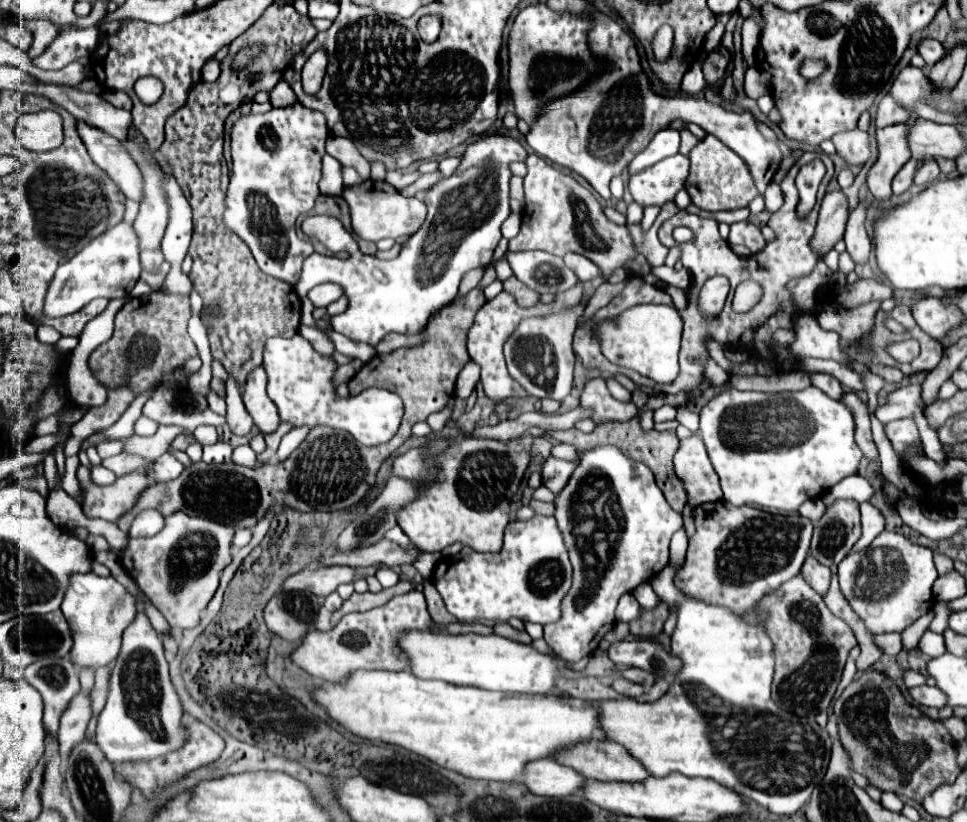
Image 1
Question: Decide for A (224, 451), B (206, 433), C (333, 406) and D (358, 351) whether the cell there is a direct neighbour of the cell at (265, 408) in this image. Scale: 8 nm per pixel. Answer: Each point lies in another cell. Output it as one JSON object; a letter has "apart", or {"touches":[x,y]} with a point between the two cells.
{"A":"apart","B":"apart","C":{"touches":[268,394]},"D":"apart"}

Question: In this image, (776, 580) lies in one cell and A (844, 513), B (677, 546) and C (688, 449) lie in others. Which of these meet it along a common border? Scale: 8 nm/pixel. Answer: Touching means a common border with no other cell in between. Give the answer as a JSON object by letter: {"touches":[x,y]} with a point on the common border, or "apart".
{"A":{"touches":[811,536]},"B":{"touches":[686,549]},"C":{"touches":[708,503]}}

